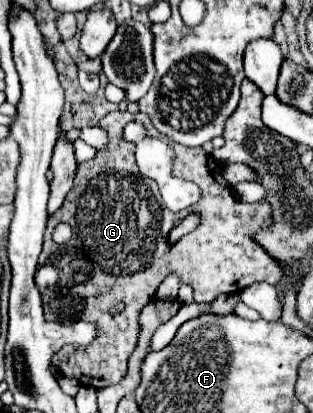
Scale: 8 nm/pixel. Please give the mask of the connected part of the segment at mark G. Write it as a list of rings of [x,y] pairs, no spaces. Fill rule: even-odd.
[[[111,112],[100,120],[98,126],[108,133],[108,146],[94,160],[78,164],[74,188],[66,196],[64,206],[48,218],[44,250],[36,272],[36,286],[44,300],[46,318],[98,324],[100,334],[88,348],[64,346],[52,358],[60,374],[94,388],[118,384],[126,376],[128,354],[138,340],[138,314],[154,298],[156,288],[170,272],[178,272],[182,280],[194,280],[196,302],[212,302],[220,292],[232,294],[256,282],[276,284],[284,278],[282,264],[252,238],[254,230],[270,226],[270,204],[240,202],[224,180],[220,162],[214,162],[202,146],[188,148],[176,144],[174,170],[178,170],[180,178],[198,184],[202,198],[186,210],[168,210],[158,184],[140,174],[134,158],[135,144],[121,137],[127,124],[126,112]],[[190,212],[202,214],[202,224],[176,244],[170,244],[170,230]],[[58,222],[68,222],[74,232],[72,240],[62,246],[52,240],[52,230]],[[116,300],[124,300],[126,310],[112,316],[108,308]]]

